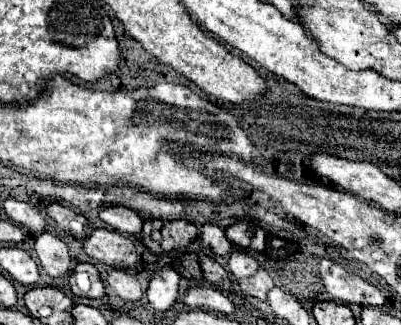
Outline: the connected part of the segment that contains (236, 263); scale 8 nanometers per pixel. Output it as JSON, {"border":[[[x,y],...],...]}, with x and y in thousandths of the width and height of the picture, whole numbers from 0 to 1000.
{"border":[[[581,772],[571,785],[571,834],[591,852],[591,858],[606,858],[606,852],[626,852],[636,846],[646,828],[646,809],[611,772]]]}

